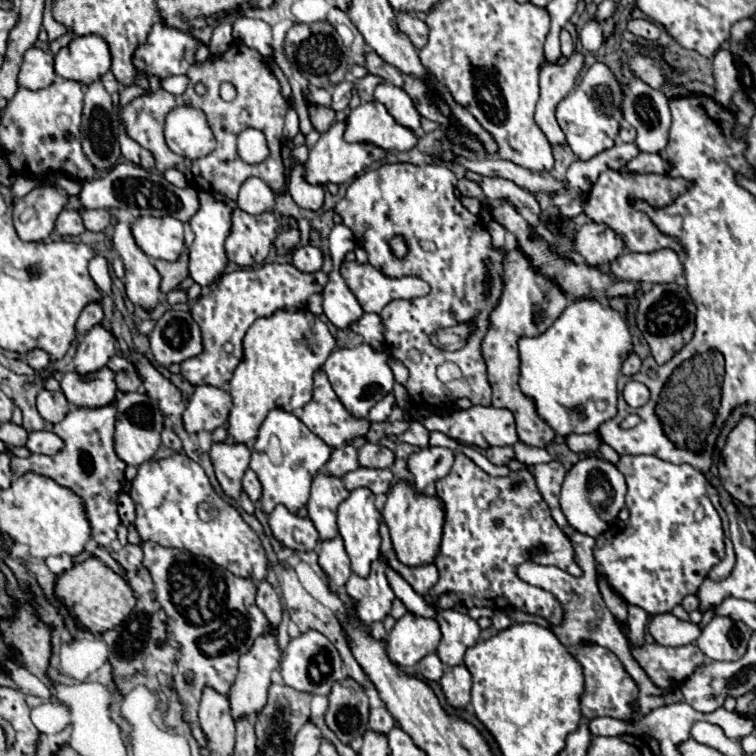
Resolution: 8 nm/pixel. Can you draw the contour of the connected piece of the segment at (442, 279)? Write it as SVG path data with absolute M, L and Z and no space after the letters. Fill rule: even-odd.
M402 162L386 163L380 168L376 168L376 170L364 172L354 182L350 182L344 200L338 202L336 208L334 208L342 216L344 226L348 226L352 230L356 242L362 244L362 248L368 252L368 264L370 266L374 266L388 278L418 276L426 284L430 284L430 294L426 294L424 298L392 300L380 312L380 318L382 318L384 328L386 328L384 348L388 350L390 356L398 358L408 368L410 376L408 376L408 382L406 382L406 390L408 390L408 394L410 394L410 398L414 400L416 406L426 404L426 406L432 406L432 408L442 408L448 402L454 402L456 398L470 398L472 404L490 406L492 390L490 390L490 384L488 384L488 376L484 372L484 358L480 356L480 344L482 344L484 332L488 328L490 310L496 306L496 300L500 298L500 288L502 288L500 270L496 274L492 270L490 292L488 294L484 290L484 278L488 274L488 258L504 258L504 250L492 250L488 230L482 226L480 218L470 214L462 206L462 202L456 198L454 184L456 184L456 176L444 164L414 166L414 164ZM394 236L402 236L406 240L408 252L406 252L404 258L396 258L394 252L390 250L390 240ZM466 320L474 320L474 326L476 326L476 330L468 336L466 346L462 346L456 352L446 352L446 350L438 350L436 346L430 344L430 334L432 332L436 332L440 328L446 328L446 326L456 326ZM446 360L452 360L454 364L458 364L458 368L462 370L462 382L442 384L436 378L436 368Z

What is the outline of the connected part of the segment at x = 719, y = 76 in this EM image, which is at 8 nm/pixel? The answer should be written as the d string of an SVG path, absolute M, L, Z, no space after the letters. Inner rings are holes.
M720 48L714 54L714 80L716 80L716 94L712 98L718 104L728 108L730 102L732 102L732 94L740 88L736 60L734 60L730 50Z

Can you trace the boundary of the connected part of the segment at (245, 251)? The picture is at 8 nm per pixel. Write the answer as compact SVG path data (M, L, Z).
M244 210L232 214L232 232L226 240L228 260L242 268L252 268L264 262L278 234L280 220L274 212L252 216Z

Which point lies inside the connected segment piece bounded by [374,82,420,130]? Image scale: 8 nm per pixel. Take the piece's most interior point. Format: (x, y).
(395, 99)

